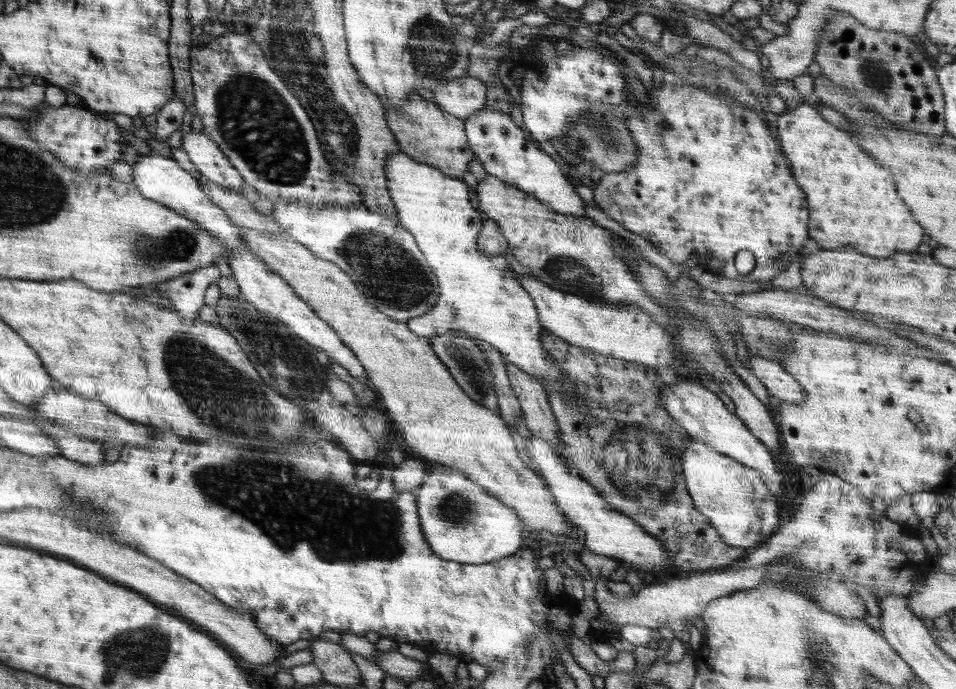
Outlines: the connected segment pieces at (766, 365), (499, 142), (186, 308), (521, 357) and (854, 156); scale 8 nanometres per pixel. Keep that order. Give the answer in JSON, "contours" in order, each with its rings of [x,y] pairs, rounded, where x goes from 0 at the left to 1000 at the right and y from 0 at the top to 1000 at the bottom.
{"contours":[[[[792,514],[783,517],[789,546],[799,557],[805,573],[821,583],[840,583],[839,560],[816,527]]],[[[506,155],[485,177],[490,210],[510,254],[547,276],[582,308],[620,321],[611,306],[612,292],[605,284],[582,234],[553,199],[550,189],[538,180],[533,165]]],[[[226,385],[214,386],[209,392],[202,392],[200,396],[192,396],[186,403],[178,405],[172,409],[163,411],[161,415],[167,427],[176,430],[176,435],[180,438],[180,450],[183,450],[190,462],[205,463],[205,453],[213,444],[213,424],[215,418],[226,409],[230,403],[230,395]]],[[[418,218],[403,229],[403,247],[415,322],[434,345],[459,409],[457,440],[444,459],[429,463],[427,479],[446,491],[482,479],[494,492],[501,491],[520,505],[526,521],[561,549],[568,560],[574,557],[582,565],[587,537],[568,504],[567,473],[556,431],[544,415],[528,370],[512,373],[498,360],[506,318],[492,295],[491,270],[459,250],[456,242],[435,235]]],[[[840,148],[833,160],[821,161],[815,167],[810,189],[819,222],[822,221],[821,225],[831,244],[833,264],[837,267],[837,273],[843,279],[845,287],[846,345],[864,363],[893,360],[914,374],[929,374],[937,366],[954,366],[960,360],[960,354],[967,345],[964,331],[956,322],[950,299],[939,287],[931,250],[925,247],[914,229],[910,229],[897,209],[893,209],[885,192],[866,180],[856,164],[855,154]]]]}

